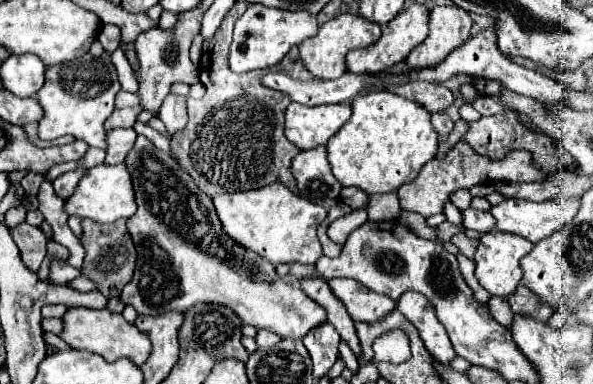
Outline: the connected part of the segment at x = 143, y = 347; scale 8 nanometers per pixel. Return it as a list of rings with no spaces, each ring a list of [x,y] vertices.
[[[71,307],[63,315],[63,331],[59,335],[69,347],[79,351],[91,351],[101,355],[105,361],[115,361],[121,357],[131,359],[135,365],[143,365],[147,355],[151,353],[151,341],[137,327],[127,323],[123,315],[111,313],[109,309],[87,309],[87,307]]]

